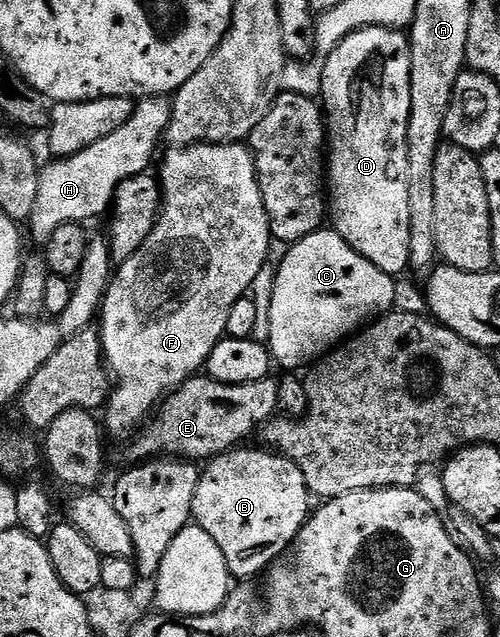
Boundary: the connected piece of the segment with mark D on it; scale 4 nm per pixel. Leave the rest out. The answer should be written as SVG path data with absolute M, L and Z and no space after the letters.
M369 26L363 30L352 32L331 54L325 55L322 62L322 92L321 105L324 107L326 132L328 135L328 218L332 223L334 233L339 234L345 242L364 260L376 264L383 272L391 276L407 273L410 264L410 249L408 236L408 120L412 108L412 92L410 91L410 73L412 60L410 59L410 40L401 29L388 26Z

